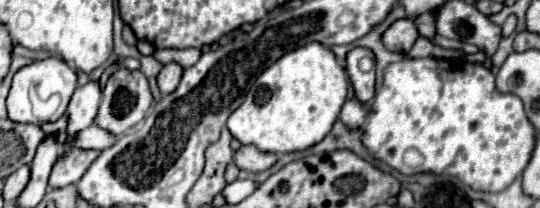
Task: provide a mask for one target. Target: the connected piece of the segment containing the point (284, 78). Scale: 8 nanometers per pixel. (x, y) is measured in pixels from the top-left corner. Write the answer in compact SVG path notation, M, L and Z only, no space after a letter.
M308 43L304 47L298 47L282 55L272 67L268 67L256 79L244 103L228 117L226 127L234 139L238 139L242 145L254 145L258 151L268 151L278 155L292 151L306 151L312 145L320 143L330 133L346 101L346 91L348 91L348 77L342 65L336 61L334 53L326 49L322 43Z

